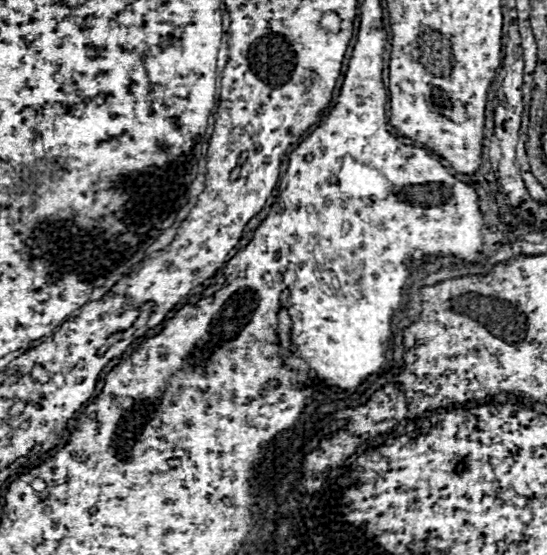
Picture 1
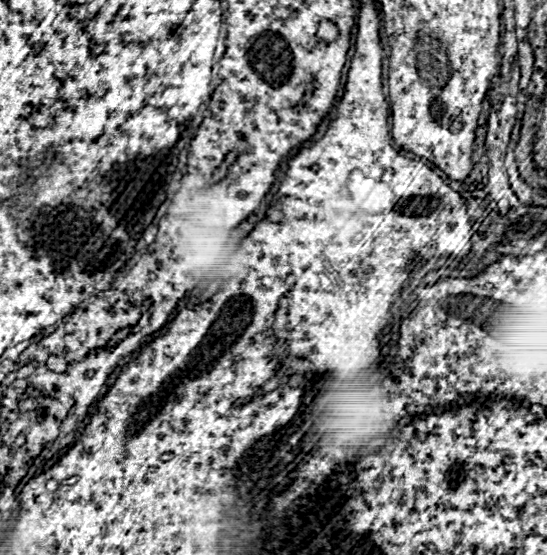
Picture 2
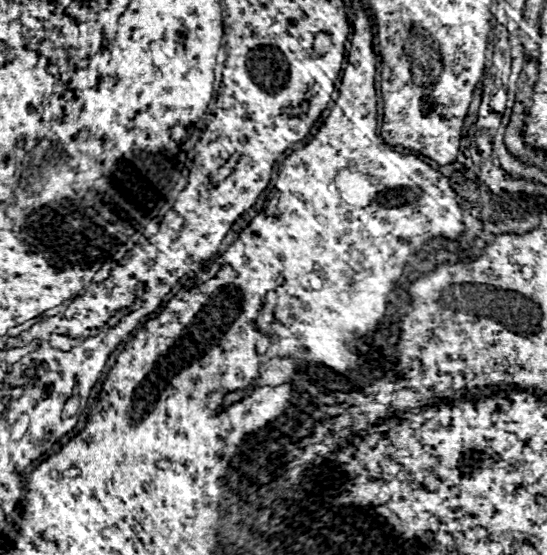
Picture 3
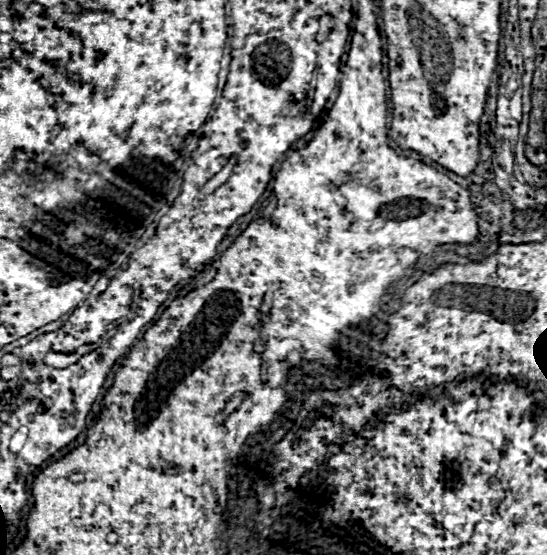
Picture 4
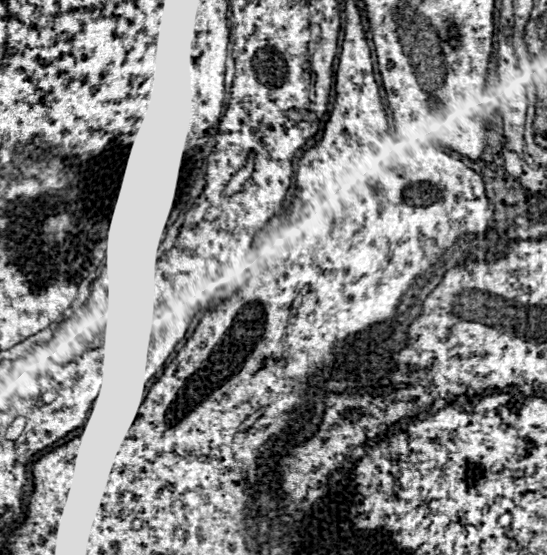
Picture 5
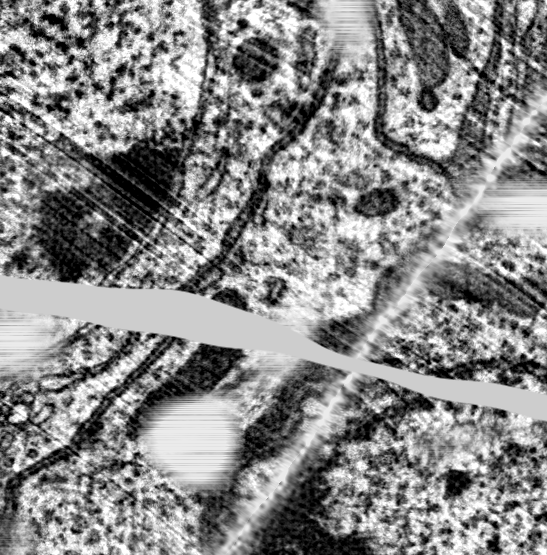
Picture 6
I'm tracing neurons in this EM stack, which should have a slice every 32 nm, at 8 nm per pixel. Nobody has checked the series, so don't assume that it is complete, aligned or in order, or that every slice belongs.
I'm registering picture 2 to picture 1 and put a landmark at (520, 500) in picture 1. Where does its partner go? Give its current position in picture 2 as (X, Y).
(509, 512)

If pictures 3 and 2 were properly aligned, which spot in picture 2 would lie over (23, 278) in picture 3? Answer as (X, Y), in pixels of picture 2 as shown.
(24, 287)

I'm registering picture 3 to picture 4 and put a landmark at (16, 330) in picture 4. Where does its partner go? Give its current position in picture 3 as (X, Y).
(20, 313)

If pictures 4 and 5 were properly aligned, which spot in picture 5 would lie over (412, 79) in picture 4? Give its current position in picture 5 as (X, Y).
(406, 82)

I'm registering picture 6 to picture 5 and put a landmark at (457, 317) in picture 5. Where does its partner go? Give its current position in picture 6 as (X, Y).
(441, 294)

